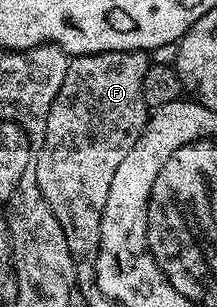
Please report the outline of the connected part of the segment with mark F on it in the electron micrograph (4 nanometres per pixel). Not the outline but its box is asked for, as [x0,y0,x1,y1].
[35,49,151,271]

